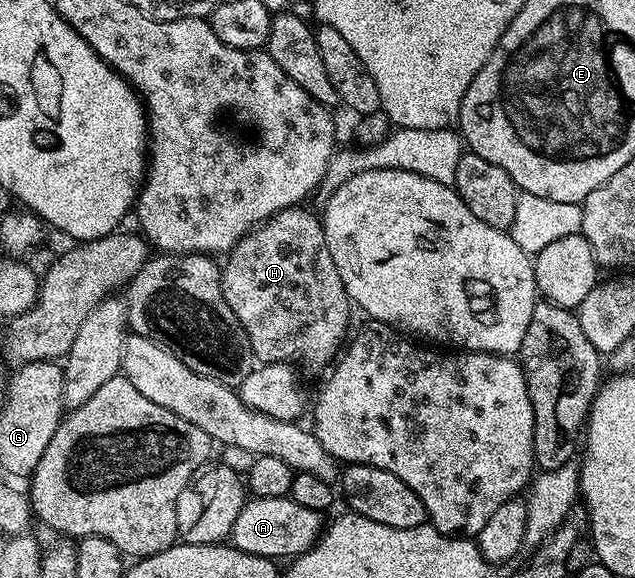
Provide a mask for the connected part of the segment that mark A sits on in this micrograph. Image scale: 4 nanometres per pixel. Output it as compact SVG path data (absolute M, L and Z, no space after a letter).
M290 496L252 497L245 500L238 519L234 519L230 544L243 553L253 553L259 557L291 559L308 552L326 528L325 514L309 507L302 507Z

